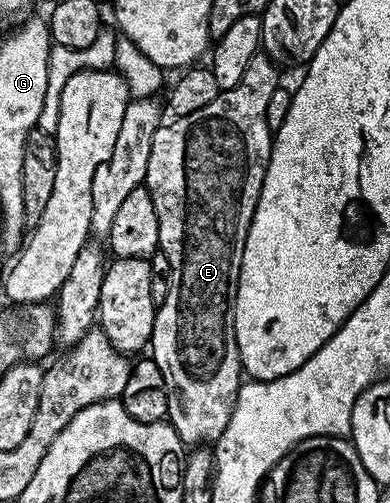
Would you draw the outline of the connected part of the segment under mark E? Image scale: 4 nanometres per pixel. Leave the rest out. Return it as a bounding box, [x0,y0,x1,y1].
[144,52,282,448]

